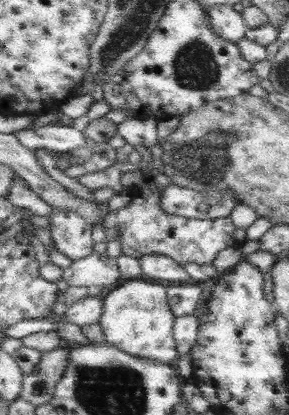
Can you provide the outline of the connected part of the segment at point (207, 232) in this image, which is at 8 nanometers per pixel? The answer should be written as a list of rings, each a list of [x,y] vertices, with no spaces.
[[[140,185],[141,195],[134,202],[118,210],[111,210],[102,226],[106,241],[120,240],[124,255],[141,258],[146,255],[164,255],[173,258],[182,266],[186,262],[213,264],[216,257],[228,247],[240,249],[247,240],[247,230],[235,225],[229,216],[214,219],[190,219],[177,214],[168,214],[161,207],[164,188]]]

